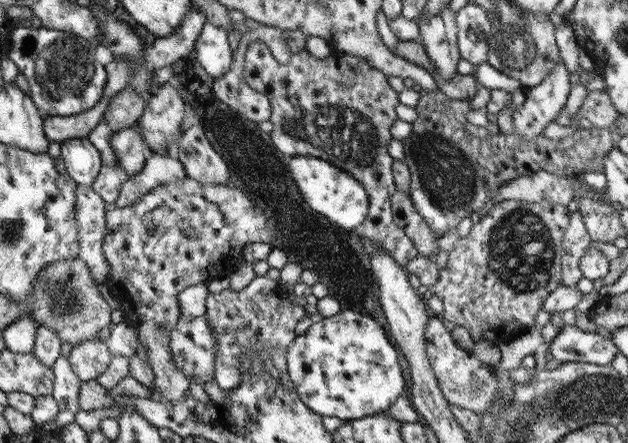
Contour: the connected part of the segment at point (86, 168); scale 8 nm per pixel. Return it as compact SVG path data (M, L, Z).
M87 137L70 139L61 143L62 162L76 184L91 186L102 168L102 154Z

